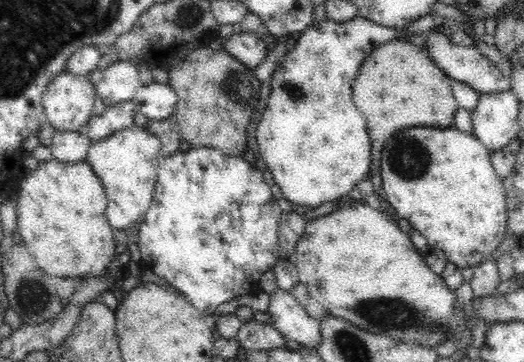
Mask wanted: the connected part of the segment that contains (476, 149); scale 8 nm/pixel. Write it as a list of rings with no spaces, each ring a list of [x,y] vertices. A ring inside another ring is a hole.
[[[454,126],[447,128],[433,128],[433,127],[407,127],[395,131],[392,137],[388,141],[384,142],[382,147],[382,161],[380,161],[380,175],[382,178],[383,193],[385,193],[385,199],[388,200],[391,207],[395,209],[402,219],[409,221],[409,225],[413,231],[420,231],[420,233],[427,239],[429,249],[440,248],[446,254],[447,261],[454,263],[460,270],[476,266],[482,263],[483,259],[492,256],[499,245],[502,245],[502,241],[508,234],[507,219],[508,208],[506,201],[506,191],[504,191],[503,178],[498,177],[495,174],[494,167],[491,161],[491,152],[478,141],[473,134],[462,132]]]

